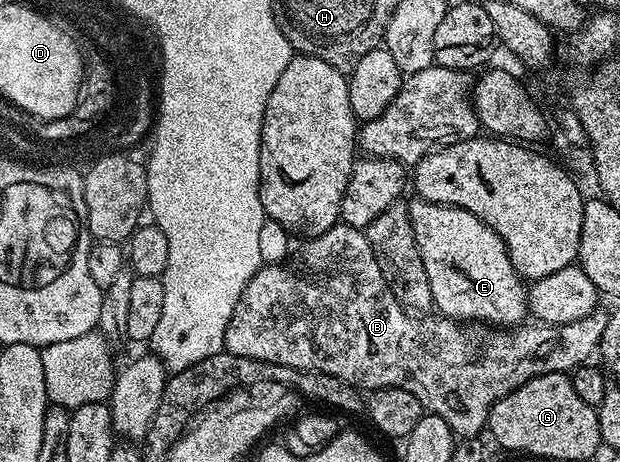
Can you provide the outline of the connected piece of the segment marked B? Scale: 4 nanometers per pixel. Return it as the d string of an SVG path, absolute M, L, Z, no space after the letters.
M340 221L325 233L306 240L302 245L304 247L296 255L294 252L286 261L260 267L259 272L249 281L249 285L245 285L245 293L241 293L237 301L237 309L233 309L233 317L229 317L229 325L225 329L224 351L237 357L256 359L258 363L291 367L295 371L329 373L345 381L350 387L362 389L367 393L380 391L383 387L405 389L405 393L413 393L413 397L417 397L417 401L421 401L423 408L430 414L446 421L456 436L475 437L480 434L479 430L482 432L486 428L487 418L495 402L508 395L513 388L520 387L522 383L530 380L530 377L521 377L521 375L515 377L519 367L523 367L523 363L540 363L543 360L545 345L551 343L551 325L534 325L535 327L516 325L510 329L500 329L494 325L460 325L456 320L446 317L434 317L435 319L416 317L396 301L391 290L385 285L385 277L381 277L381 265L377 265L377 257L373 257L373 249L369 245L366 234L358 227L350 227Z

